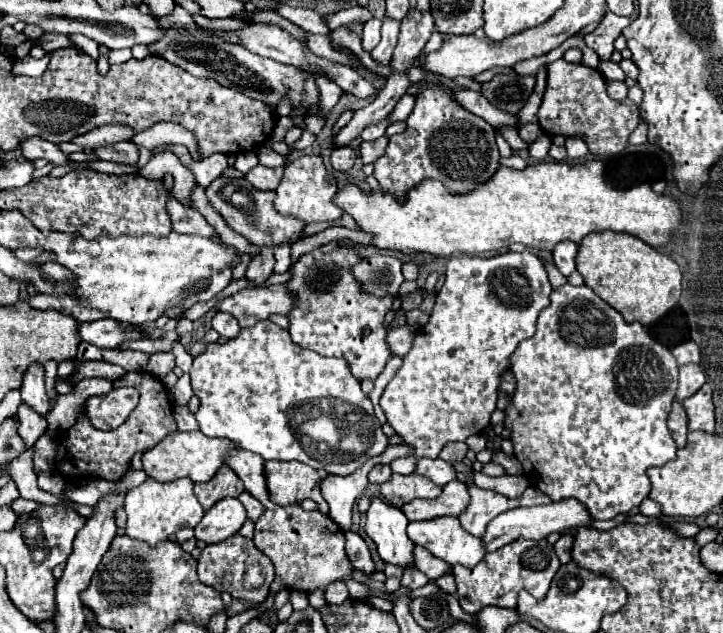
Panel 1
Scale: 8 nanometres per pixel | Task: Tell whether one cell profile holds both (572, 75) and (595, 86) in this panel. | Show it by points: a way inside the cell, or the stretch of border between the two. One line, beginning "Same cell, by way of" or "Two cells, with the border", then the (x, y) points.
Same cell, by way of (576, 74)

